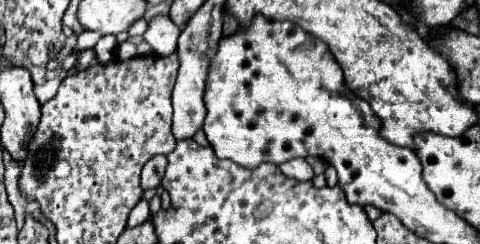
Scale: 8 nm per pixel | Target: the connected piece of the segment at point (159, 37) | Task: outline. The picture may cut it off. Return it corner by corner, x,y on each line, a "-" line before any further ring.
154,16
148,22
144,40
152,46
154,54
170,56
176,50
176,40
180,36
180,28
170,20
170,16

